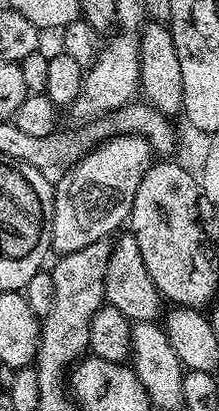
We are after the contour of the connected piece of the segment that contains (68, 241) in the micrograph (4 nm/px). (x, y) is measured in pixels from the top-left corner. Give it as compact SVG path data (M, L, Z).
M133 133L113 135L111 139L101 142L93 149L87 151L86 154L83 155L82 160L79 161L79 163L77 163L76 166L72 168L70 172L61 179L60 182L53 184L54 208L52 209L52 237L50 238L53 250L63 255L67 255L76 249L84 249L84 245L92 245L101 239L110 239L111 236L113 236L115 232L119 230L117 227L120 226L121 223L123 226L123 224L129 220L130 214L132 213L132 201L136 201L136 189L140 189L140 181L144 177L144 173L149 169L150 166L152 166L152 158L150 159L150 155L152 156L150 142L147 141L143 135L136 135Z

